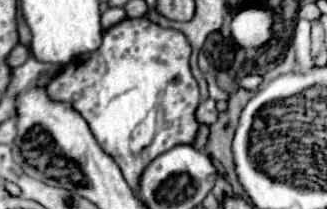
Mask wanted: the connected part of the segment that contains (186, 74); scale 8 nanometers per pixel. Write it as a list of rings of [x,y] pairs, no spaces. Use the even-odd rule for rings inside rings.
[[[147,17],[123,19],[105,31],[103,43],[93,53],[73,59],[49,85],[47,95],[53,101],[69,103],[87,121],[99,145],[119,165],[125,181],[133,191],[139,191],[143,169],[161,153],[179,143],[195,143],[199,123],[195,111],[199,105],[199,87],[189,69],[191,45],[181,31],[163,29]],[[99,63],[99,69],[89,65]],[[157,107],[161,129],[153,143],[141,153],[129,151],[131,129]]]

